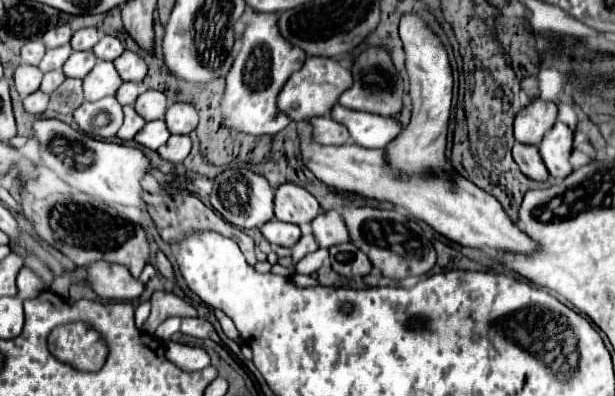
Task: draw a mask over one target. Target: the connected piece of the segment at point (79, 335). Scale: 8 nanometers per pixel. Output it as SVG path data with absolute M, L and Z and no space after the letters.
M84 321L56 327L48 337L50 353L78 371L100 371L106 361L106 341Z

